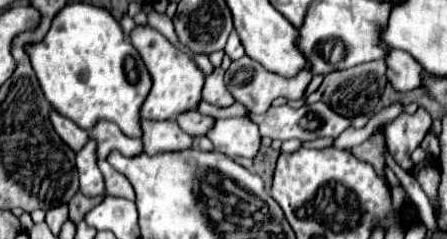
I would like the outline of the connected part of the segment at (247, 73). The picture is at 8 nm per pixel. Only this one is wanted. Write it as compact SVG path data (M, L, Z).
M244 55L242 59L238 61L232 61L230 69L226 71L224 75L224 81L226 81L226 87L228 91L234 95L236 101L240 101L242 105L248 107L250 113L266 113L270 103L278 97L286 97L286 99L302 99L308 83L312 79L312 73L298 73L296 77L292 79L284 79L280 75L274 75L274 73L268 73L262 69L262 65L258 65L256 61L252 61L248 55Z

